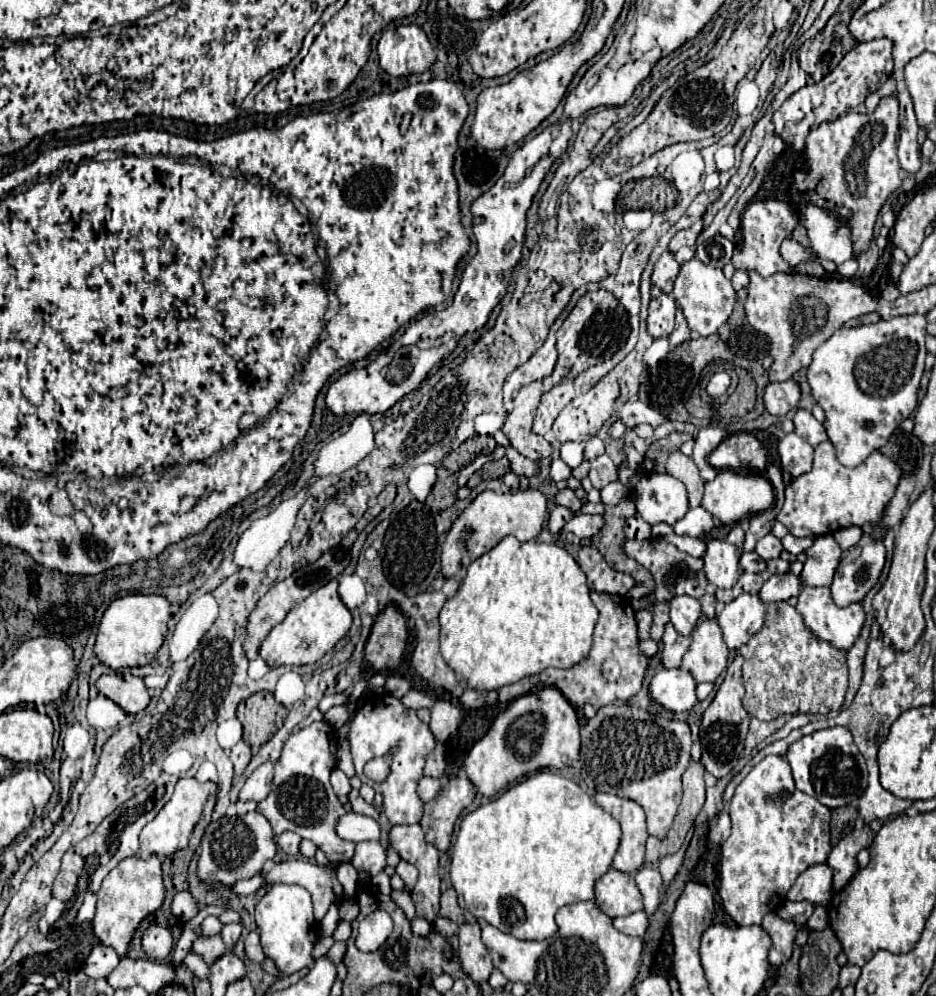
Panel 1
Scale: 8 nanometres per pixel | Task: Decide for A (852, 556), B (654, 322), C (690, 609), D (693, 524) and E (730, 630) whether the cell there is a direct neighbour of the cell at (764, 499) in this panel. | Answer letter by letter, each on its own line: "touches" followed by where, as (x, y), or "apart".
A: apart
B: apart
C: apart
D: touches (708, 512)
E: apart

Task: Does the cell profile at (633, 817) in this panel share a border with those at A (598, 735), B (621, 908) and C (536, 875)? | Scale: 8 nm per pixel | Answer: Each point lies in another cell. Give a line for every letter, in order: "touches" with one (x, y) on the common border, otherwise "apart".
A: touches (634, 802)
B: touches (622, 871)
C: touches (618, 824)

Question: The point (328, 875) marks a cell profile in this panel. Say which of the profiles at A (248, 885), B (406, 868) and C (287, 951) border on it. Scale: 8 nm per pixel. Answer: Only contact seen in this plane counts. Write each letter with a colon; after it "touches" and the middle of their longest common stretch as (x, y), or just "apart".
A: touches (262, 879)
B: apart
C: touches (305, 889)

